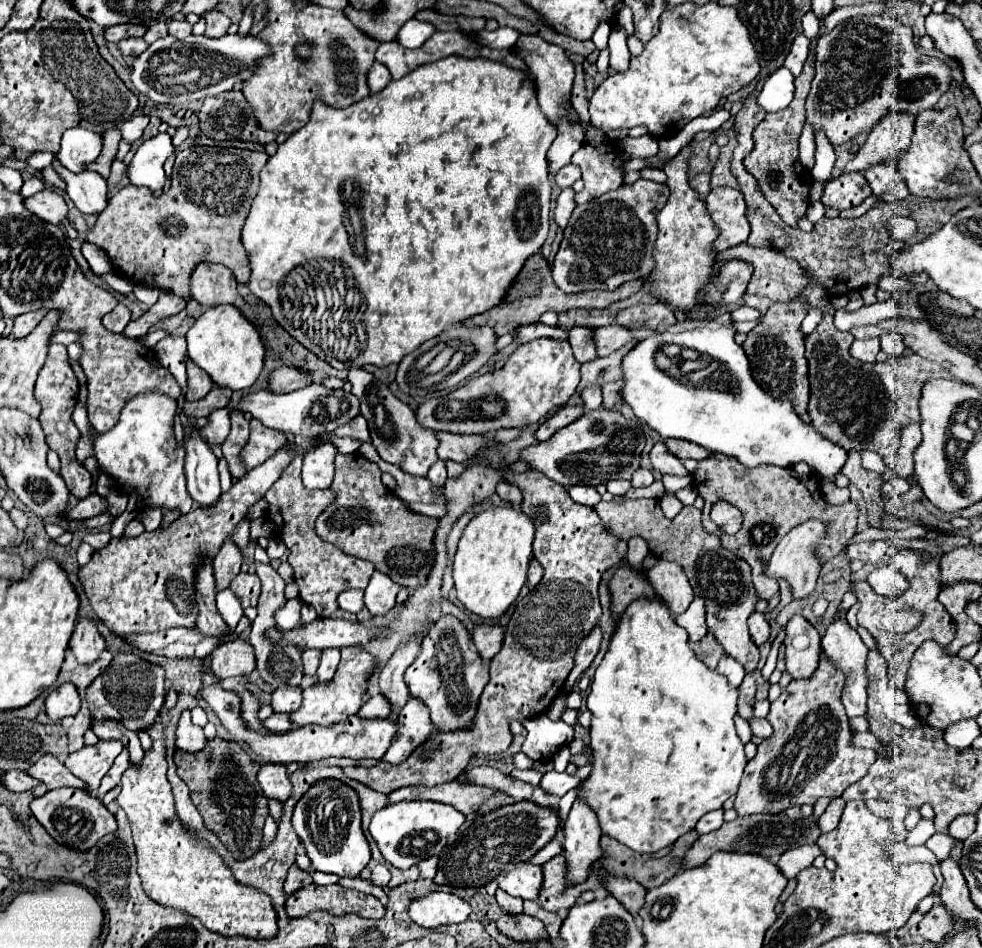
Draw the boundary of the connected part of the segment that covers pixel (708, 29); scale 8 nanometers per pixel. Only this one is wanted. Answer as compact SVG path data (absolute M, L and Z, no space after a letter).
M709 1L703 7L685 3L683 7L663 13L657 35L645 45L643 53L631 59L631 65L623 73L609 75L593 93L589 101L591 123L601 131L611 129L631 129L645 125L651 137L673 137L695 117L709 113L717 107L719 99L747 87L759 75L757 51L749 39L745 25L739 21L733 7L723 7Z

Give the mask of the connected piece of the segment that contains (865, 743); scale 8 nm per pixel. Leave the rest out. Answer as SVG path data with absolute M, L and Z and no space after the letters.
M855 733L851 737L851 745L853 747L859 747L859 749L867 747L867 749L873 749L873 751L883 751L887 755L893 755L893 749L883 749L883 745L871 733Z

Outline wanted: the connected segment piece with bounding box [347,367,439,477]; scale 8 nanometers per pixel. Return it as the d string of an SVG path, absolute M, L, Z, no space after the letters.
M349 369L349 377L347 377L353 385L351 393L357 395L361 399L361 415L367 419L369 423L369 431L371 431L371 441L373 447L377 449L377 453L393 463L399 465L403 471L407 471L409 475L417 475L417 477L425 477L429 467L439 461L437 457L437 437L433 431L421 427L415 419L415 413L411 411L409 405L405 405L403 401L399 401L387 385L383 385L381 381L377 381L371 373L367 373L365 369Z

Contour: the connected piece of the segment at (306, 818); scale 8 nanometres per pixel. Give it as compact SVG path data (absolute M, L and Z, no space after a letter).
M321 779L309 787L293 809L293 829L303 841L315 871L357 877L371 859L369 841L361 829L359 795L339 779Z

